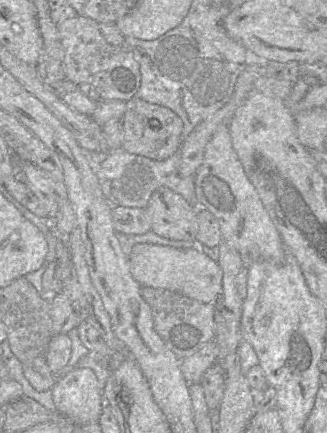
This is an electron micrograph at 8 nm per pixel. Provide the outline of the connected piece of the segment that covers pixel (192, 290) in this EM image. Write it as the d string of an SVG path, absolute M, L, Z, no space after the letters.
M149 243L135 244L128 256L131 273L140 286L178 292L202 303L214 303L222 290L222 269L195 248L175 248Z

